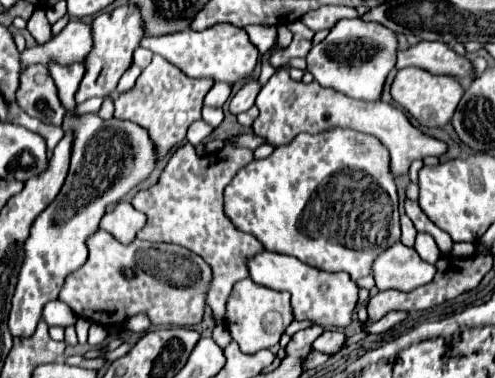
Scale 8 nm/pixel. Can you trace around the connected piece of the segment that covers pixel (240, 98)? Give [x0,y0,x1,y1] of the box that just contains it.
[229,80,261,114]

